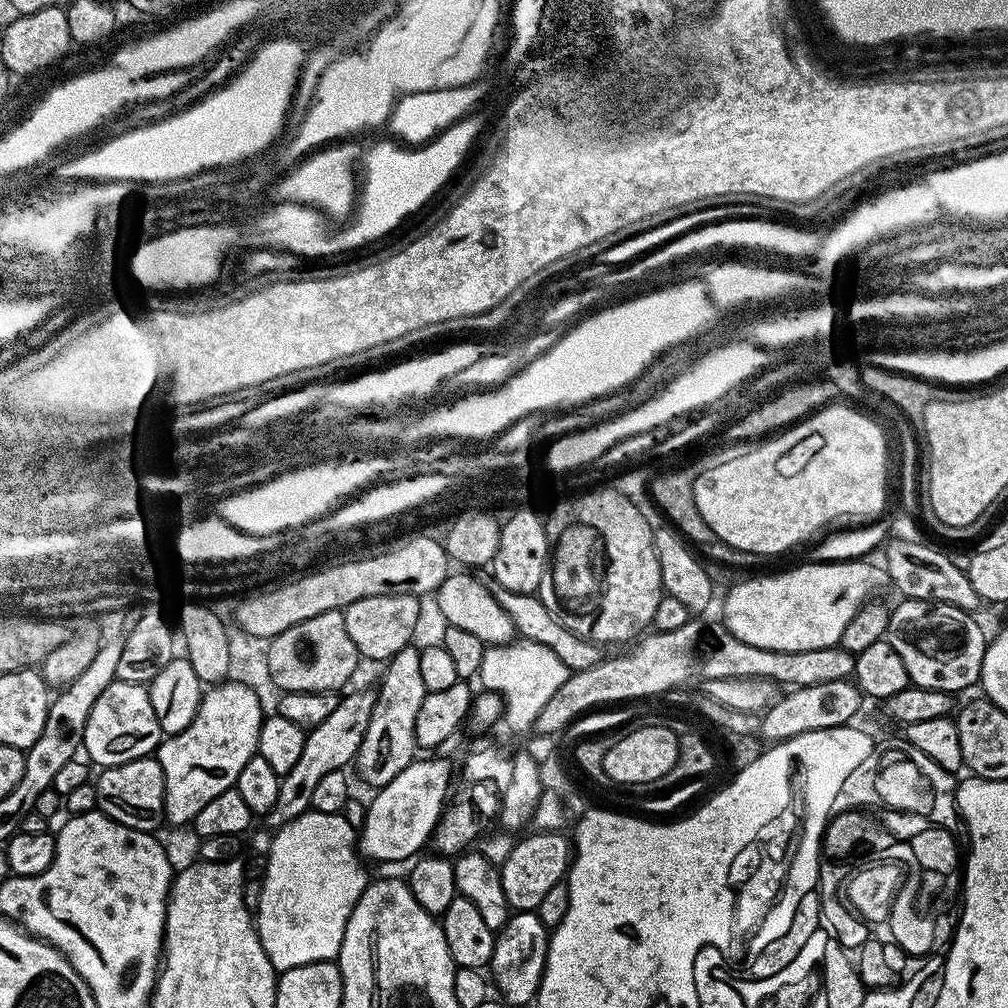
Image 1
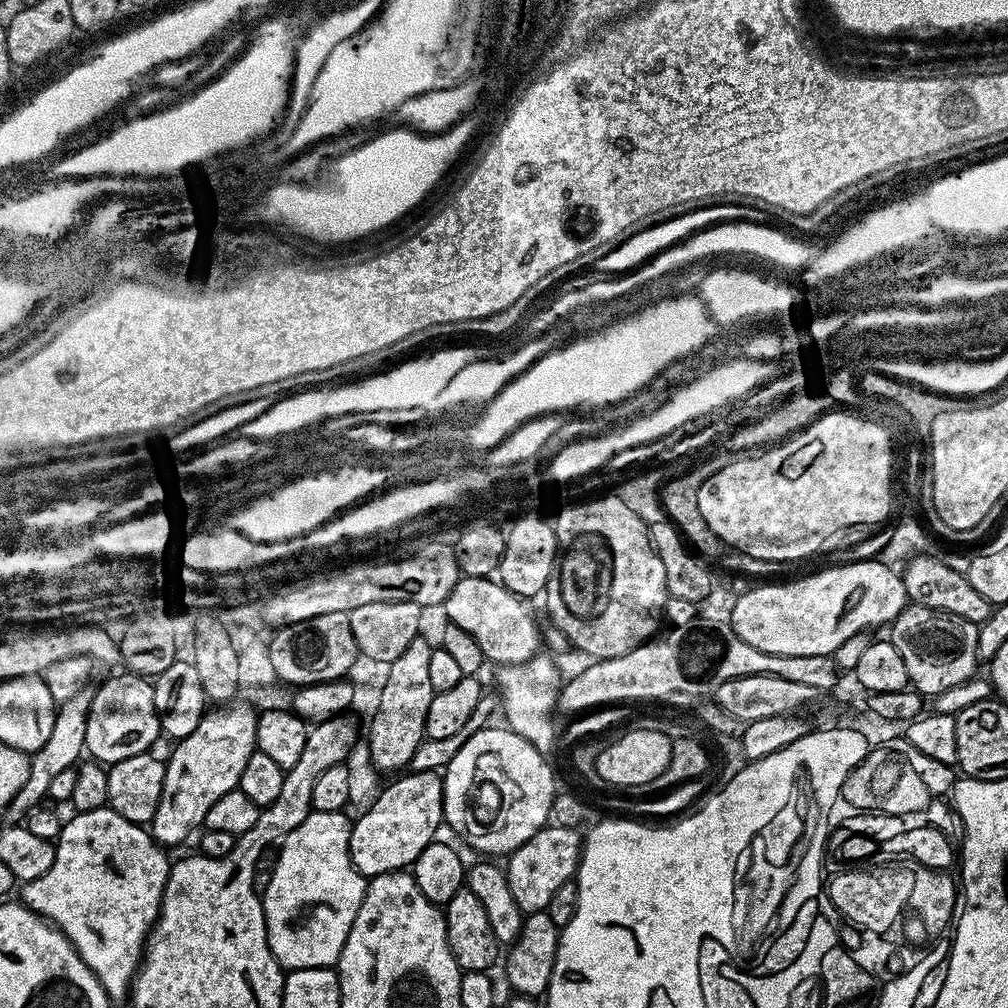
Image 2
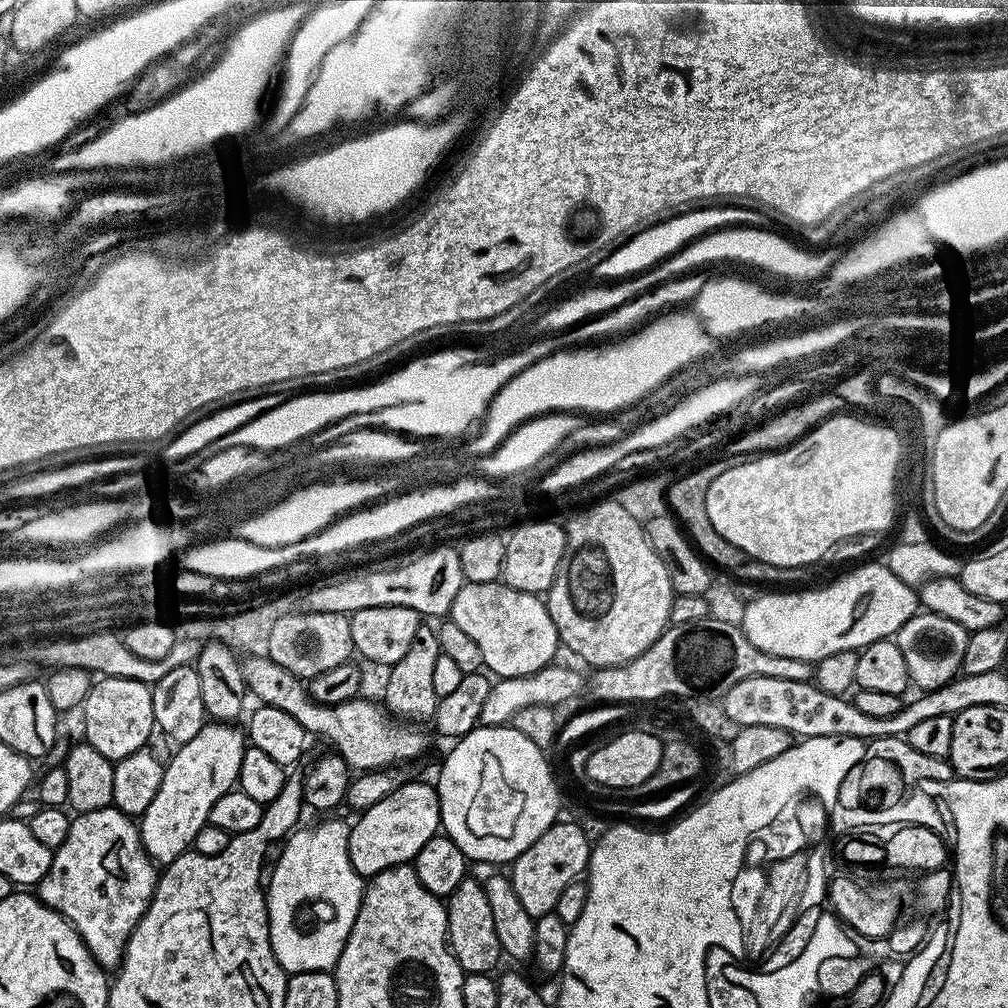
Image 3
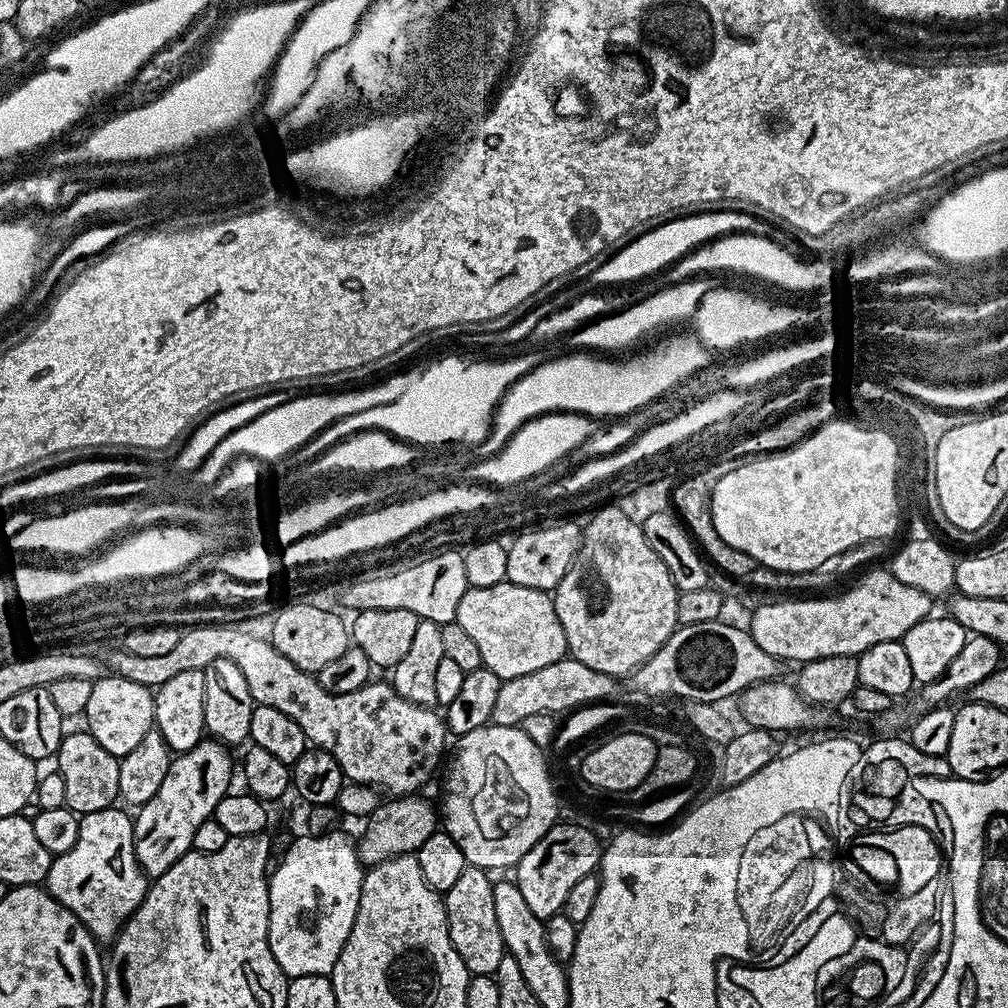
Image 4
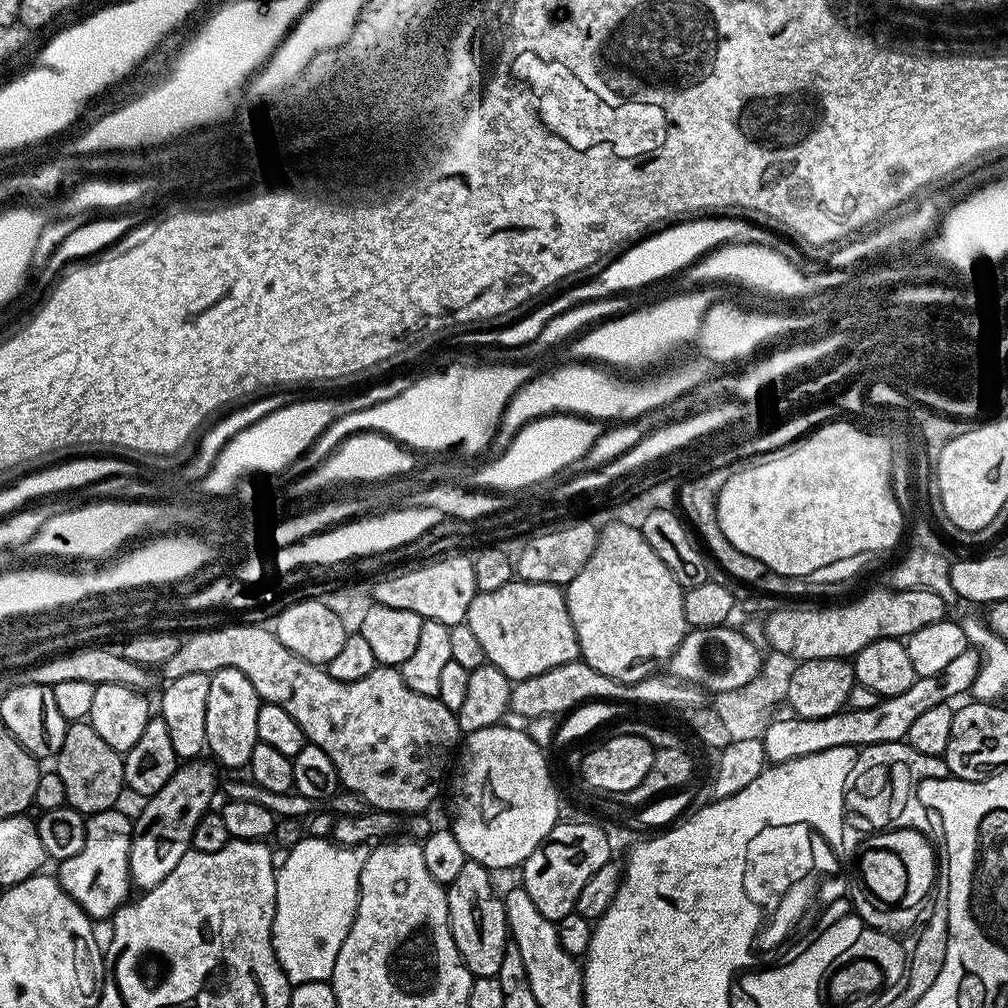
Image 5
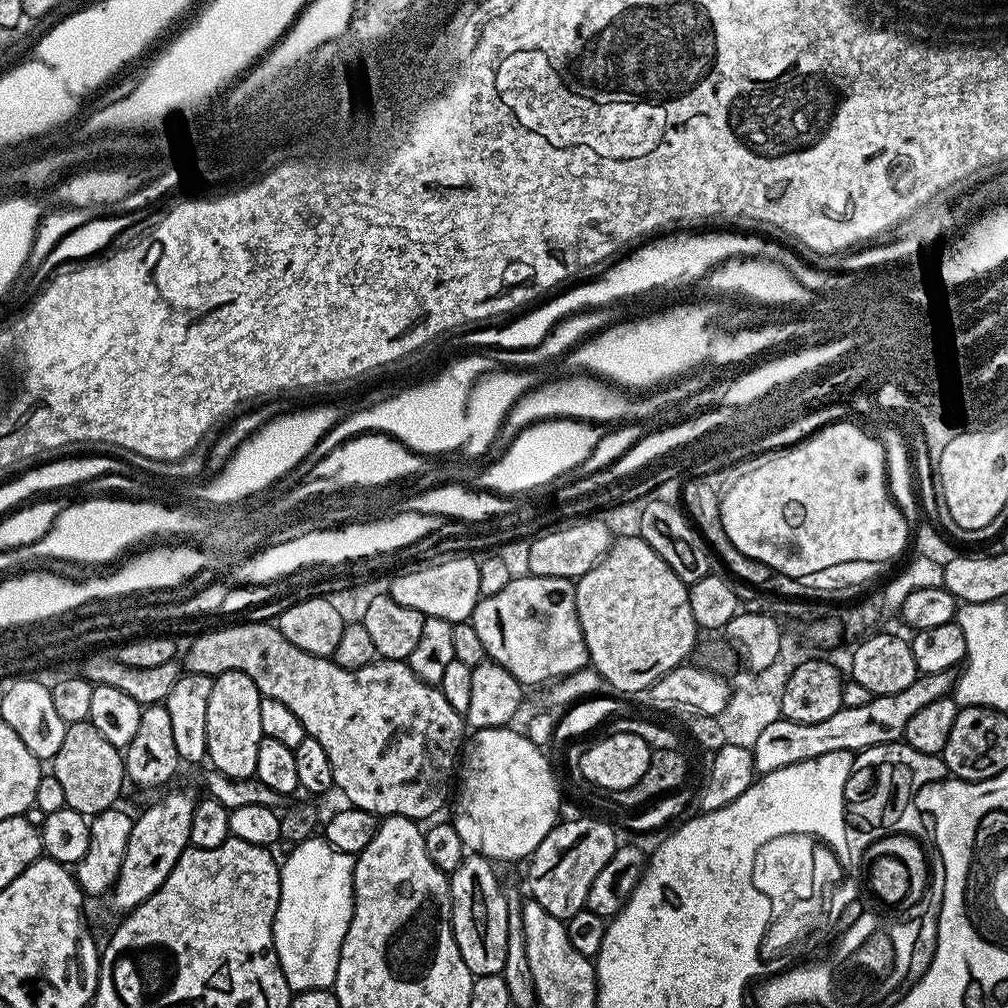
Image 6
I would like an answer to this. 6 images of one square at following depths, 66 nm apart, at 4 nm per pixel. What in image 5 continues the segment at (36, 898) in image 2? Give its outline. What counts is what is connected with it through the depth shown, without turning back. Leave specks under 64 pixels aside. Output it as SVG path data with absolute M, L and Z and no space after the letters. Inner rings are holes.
M121 810L99 812L87 817L85 845L78 854L59 861L58 879L62 890L82 906L93 921L107 921L129 899L128 888L133 887L130 874L130 846L133 821Z

